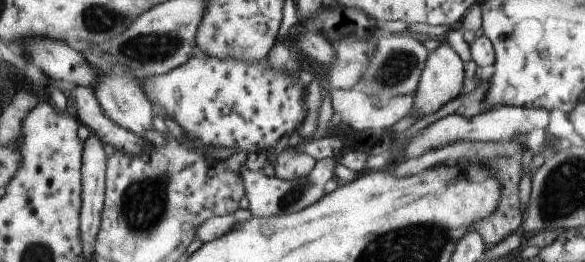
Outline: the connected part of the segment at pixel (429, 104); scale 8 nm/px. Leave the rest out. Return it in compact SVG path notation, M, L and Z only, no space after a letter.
M449 43L440 45L428 54L409 114L420 118L436 114L448 102L460 97L468 82L464 66L463 56Z

